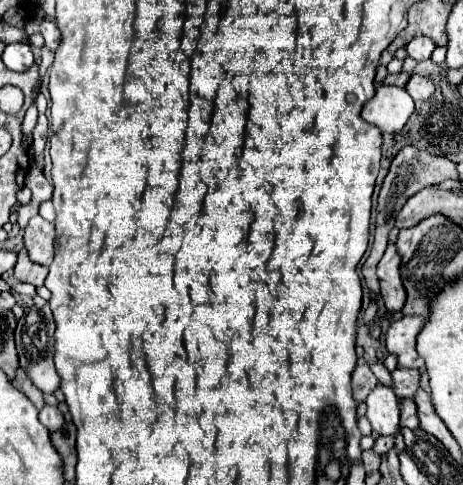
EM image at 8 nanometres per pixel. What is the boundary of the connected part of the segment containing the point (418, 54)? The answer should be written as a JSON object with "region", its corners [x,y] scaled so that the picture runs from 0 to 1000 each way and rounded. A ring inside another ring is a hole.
{"region":[[[898,74],[898,78],[890,78],[890,82],[881,87],[881,95],[877,95],[881,115],[894,120],[894,124],[903,124],[903,128],[924,124],[937,99],[942,99],[942,95],[937,95],[937,87],[933,87],[924,74]]]}

